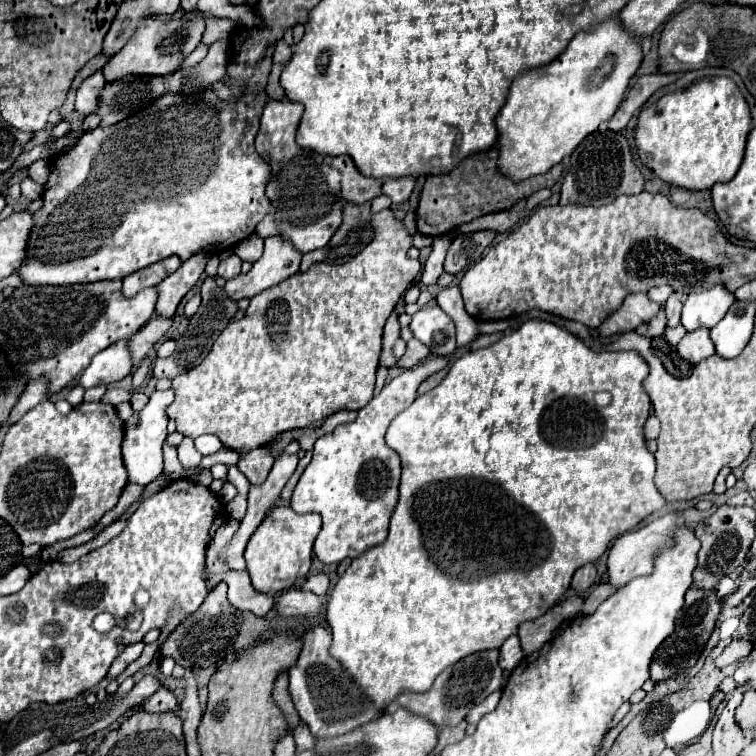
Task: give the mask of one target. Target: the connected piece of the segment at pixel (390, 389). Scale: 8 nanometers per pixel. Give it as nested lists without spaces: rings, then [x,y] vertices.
[[[431,356],[417,367],[405,369],[401,375],[391,379],[379,395],[375,395],[357,419],[335,427],[335,431],[315,441],[313,459],[303,471],[295,493],[291,497],[293,511],[319,513],[323,517],[323,529],[315,541],[315,555],[321,563],[341,563],[343,559],[359,557],[373,545],[381,545],[387,539],[389,519],[399,499],[399,477],[401,461],[399,455],[387,447],[385,433],[391,419],[409,407],[419,385],[433,373],[447,367],[447,357]]]

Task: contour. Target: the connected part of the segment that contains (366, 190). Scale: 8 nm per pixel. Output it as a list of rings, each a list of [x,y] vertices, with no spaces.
[[[341,155],[341,157],[327,157],[331,167],[339,167],[343,179],[341,179],[341,195],[349,203],[359,203],[359,201],[371,201],[381,195],[381,179],[365,177],[353,163],[351,157]]]

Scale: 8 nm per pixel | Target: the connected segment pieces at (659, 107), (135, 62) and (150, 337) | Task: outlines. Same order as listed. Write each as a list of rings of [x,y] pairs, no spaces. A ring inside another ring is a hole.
[[[713,77],[665,93],[655,105],[643,109],[637,119],[635,147],[641,163],[661,181],[699,191],[735,177],[749,131],[751,113],[739,87],[729,77]]]
[[[201,11],[185,13],[181,19],[167,19],[165,23],[155,23],[155,19],[141,21],[137,33],[131,37],[131,41],[107,61],[103,67],[103,77],[107,83],[119,81],[125,75],[149,75],[149,77],[165,77],[173,73],[183,59],[201,43],[201,35],[205,29],[205,19],[197,19],[197,15],[203,15]]]
[[[153,317],[141,331],[137,331],[131,337],[131,353],[133,353],[135,365],[139,365],[145,359],[147,351],[171,329],[171,325],[173,325],[173,317],[171,319]]]

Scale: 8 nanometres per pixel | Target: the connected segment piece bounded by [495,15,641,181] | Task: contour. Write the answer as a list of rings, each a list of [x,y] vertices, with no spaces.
[[[613,15],[591,33],[577,33],[565,53],[549,65],[519,73],[507,103],[495,117],[499,133],[497,169],[511,181],[523,181],[561,163],[587,135],[613,117],[639,65],[641,47],[629,33],[625,35],[619,15]]]

